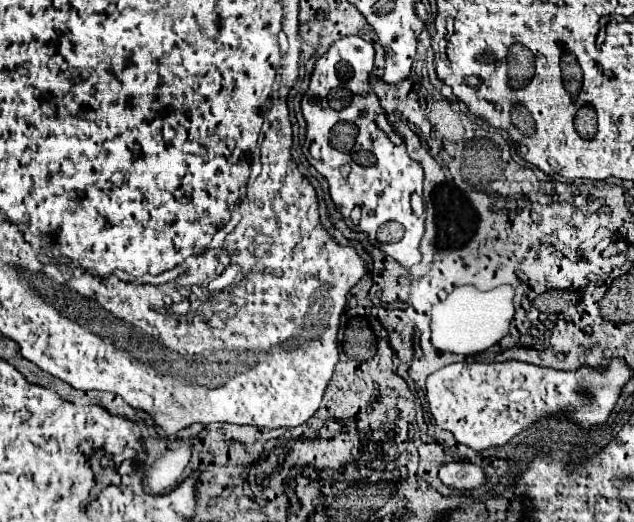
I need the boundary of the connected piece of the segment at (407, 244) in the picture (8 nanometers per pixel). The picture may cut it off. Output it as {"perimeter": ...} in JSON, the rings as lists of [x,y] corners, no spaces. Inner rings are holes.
{"perimeter":[[[356,35],[338,39],[328,49],[328,53],[318,59],[310,77],[310,87],[302,99],[302,115],[308,125],[306,157],[310,165],[328,179],[332,201],[340,207],[344,219],[358,203],[362,207],[358,231],[366,231],[372,245],[380,247],[380,251],[384,251],[388,257],[394,257],[400,265],[410,269],[412,265],[420,263],[422,255],[418,247],[424,235],[424,217],[418,217],[412,211],[410,195],[422,191],[424,171],[418,161],[408,157],[404,143],[392,143],[390,137],[376,125],[376,117],[384,115],[384,109],[380,107],[380,101],[368,83],[372,67],[374,47]],[[362,149],[376,155],[376,165],[356,165],[352,155]],[[340,201],[344,205],[340,205]],[[386,221],[398,221],[404,225],[406,233],[400,243],[377,243],[377,229]]]}

